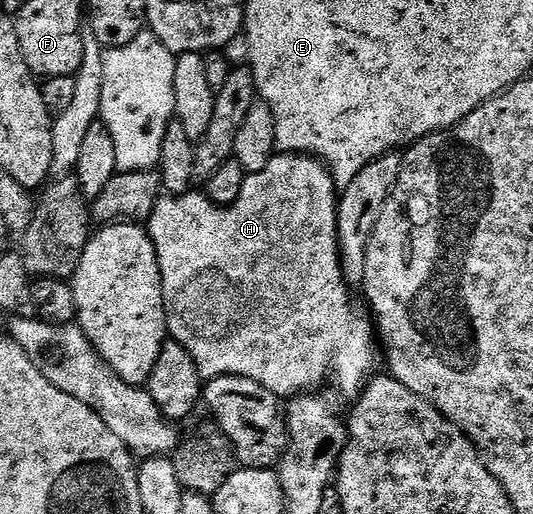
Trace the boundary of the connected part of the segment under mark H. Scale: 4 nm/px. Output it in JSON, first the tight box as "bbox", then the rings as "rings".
{"bbox":[148,152,380,400],"rings":[[[278,152],[268,164],[268,168],[264,168],[264,172],[247,174],[244,188],[240,188],[240,196],[236,196],[236,200],[231,206],[218,206],[202,192],[163,196],[158,199],[156,208],[148,220],[148,229],[160,264],[160,280],[162,281],[162,295],[166,309],[166,328],[173,341],[188,348],[188,356],[192,356],[192,360],[196,360],[196,368],[201,372],[203,379],[219,378],[225,374],[244,376],[248,380],[256,380],[256,384],[268,388],[268,392],[272,392],[279,400],[289,400],[303,392],[317,391],[318,385],[325,378],[330,377],[334,381],[335,388],[344,397],[350,398],[349,400],[357,399],[361,394],[363,386],[375,373],[374,361],[377,358],[379,361],[380,350],[376,345],[376,327],[373,321],[365,313],[362,315],[350,303],[352,290],[344,280],[340,252],[338,251],[338,233],[336,232],[339,193],[339,187],[334,185],[334,177],[330,175],[327,163],[317,158],[311,158],[308,154]]]}

